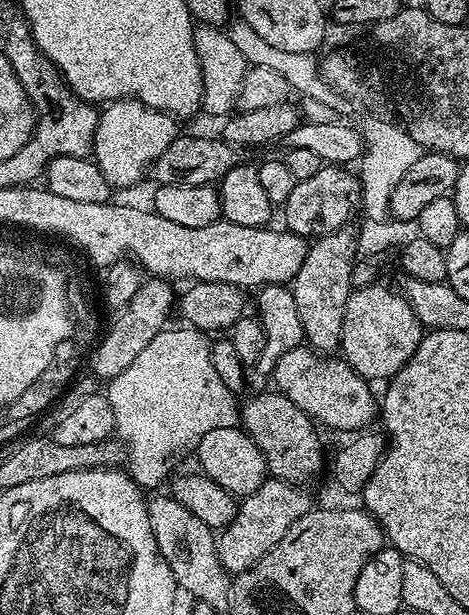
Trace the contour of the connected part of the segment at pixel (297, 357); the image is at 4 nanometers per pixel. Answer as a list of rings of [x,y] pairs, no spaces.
[[[300,344],[291,351],[287,351],[287,355],[283,355],[279,360],[273,362],[271,372],[273,372],[273,381],[277,384],[274,385],[276,392],[291,399],[291,403],[295,403],[295,407],[299,407],[307,416],[316,419],[322,426],[325,424],[329,429],[361,431],[372,426],[369,424],[378,416],[379,401],[376,396],[373,398],[373,393],[369,390],[372,389],[370,382],[358,375],[344,359],[338,359],[333,355],[322,355],[304,344]]]

